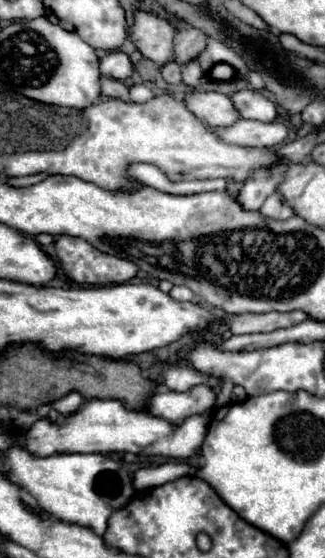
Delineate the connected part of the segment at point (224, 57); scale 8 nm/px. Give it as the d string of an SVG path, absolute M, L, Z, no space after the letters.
M211 37L207 39L207 47L201 51L197 61L201 63L205 73L217 63L229 63L237 71L237 79L247 79L249 69L243 63L243 59L239 59L239 55L235 55L235 51L231 51L231 47L227 47L225 43L219 43L219 41L211 39Z

